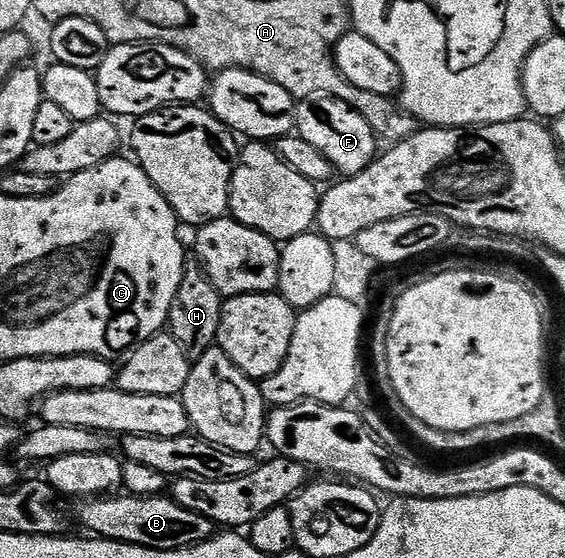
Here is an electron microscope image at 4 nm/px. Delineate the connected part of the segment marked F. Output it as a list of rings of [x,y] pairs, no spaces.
[[[318,96],[298,101],[296,133],[307,140],[307,144],[319,148],[319,152],[331,160],[334,171],[341,176],[363,172],[379,154],[379,139],[371,124],[367,124],[355,108],[343,104],[343,100],[338,98]]]

